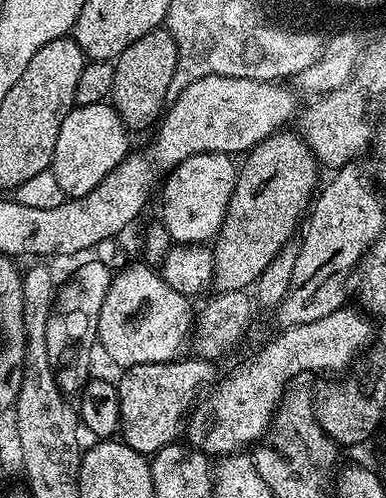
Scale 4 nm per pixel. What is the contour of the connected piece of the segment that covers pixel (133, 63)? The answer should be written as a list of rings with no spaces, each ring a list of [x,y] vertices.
[[[165,28],[145,32],[145,36],[141,36],[141,40],[133,40],[133,44],[129,44],[114,63],[110,101],[115,111],[128,131],[150,131],[160,121],[169,102],[169,84],[173,84],[173,72],[177,68],[177,44],[173,36]]]

